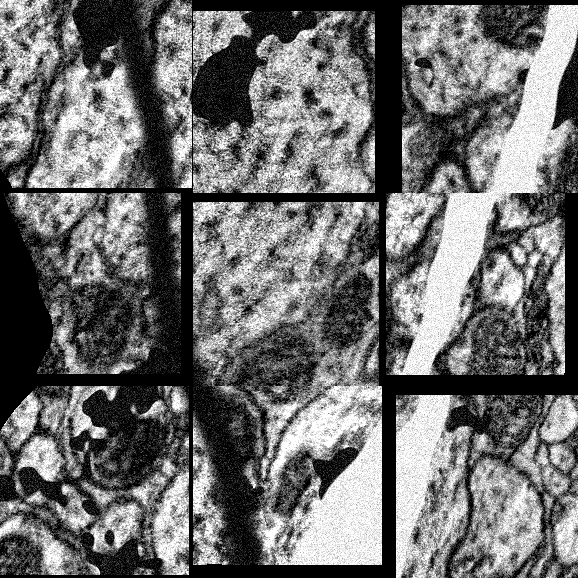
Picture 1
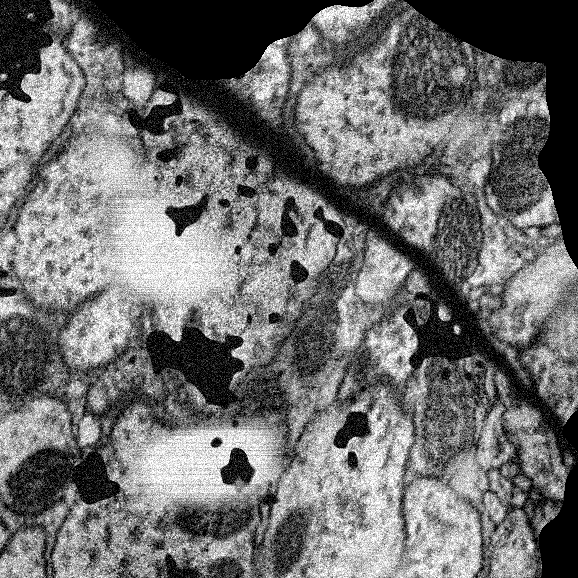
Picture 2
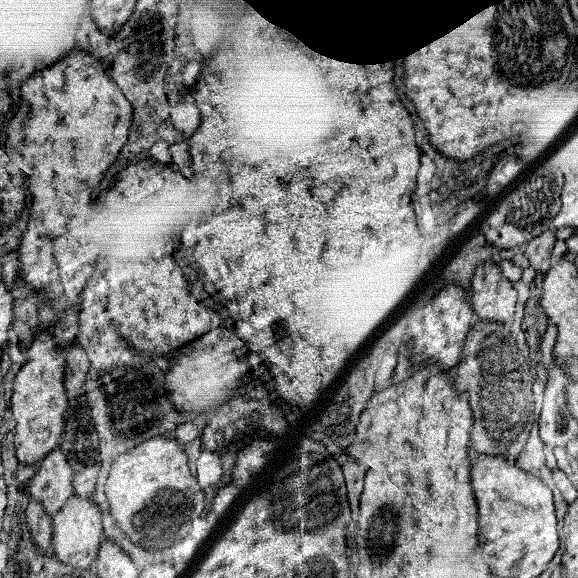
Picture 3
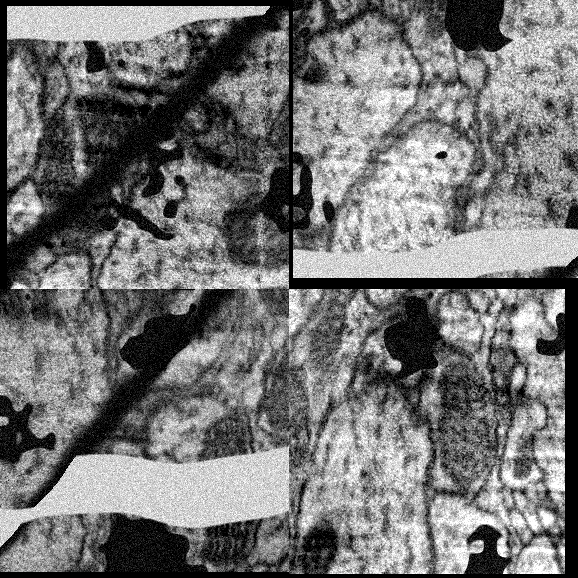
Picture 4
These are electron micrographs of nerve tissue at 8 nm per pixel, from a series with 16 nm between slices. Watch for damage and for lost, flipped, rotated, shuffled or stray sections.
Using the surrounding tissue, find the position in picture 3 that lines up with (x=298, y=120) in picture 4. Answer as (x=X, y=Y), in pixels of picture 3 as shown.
(x=40, y=191)

